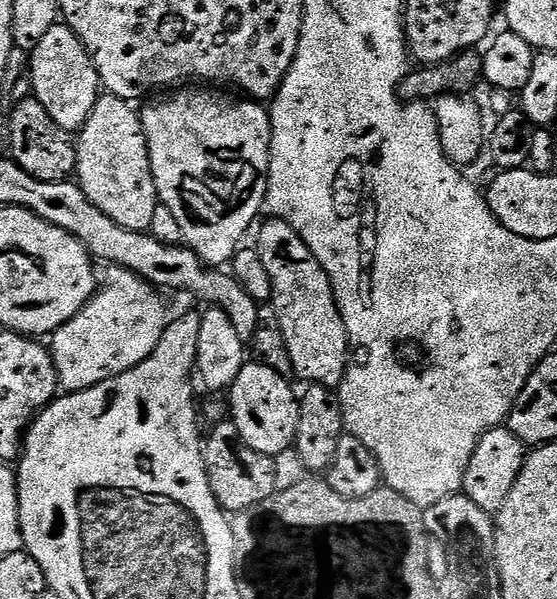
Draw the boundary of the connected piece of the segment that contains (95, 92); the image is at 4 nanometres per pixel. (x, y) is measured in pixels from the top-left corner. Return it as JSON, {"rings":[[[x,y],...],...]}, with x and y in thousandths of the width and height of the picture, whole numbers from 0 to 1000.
{"rings":[[[106,42],[86,48],[86,55],[52,87],[54,98],[54,145],[59,164],[86,182],[86,195],[108,209],[108,215],[138,222],[158,202],[165,182],[172,175],[180,157],[176,124],[169,114],[169,104],[162,98],[162,87],[136,62],[127,45]]]}

